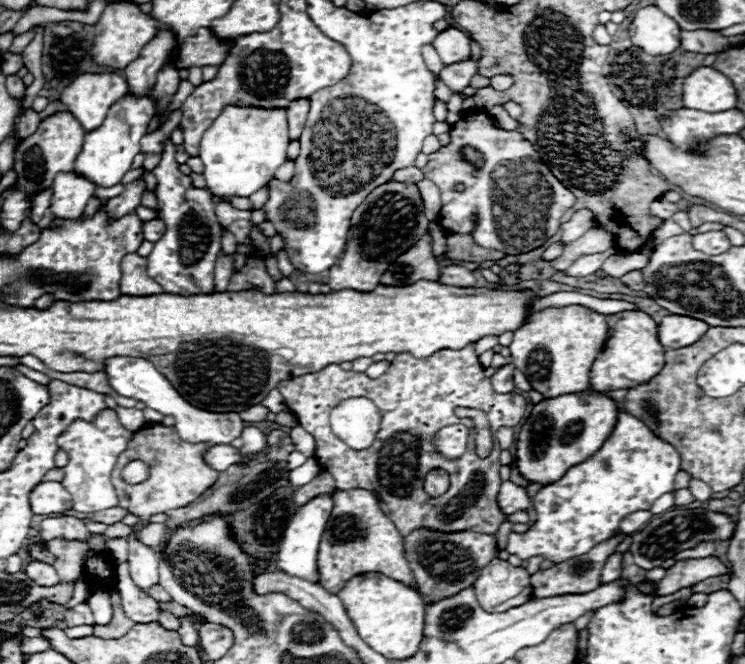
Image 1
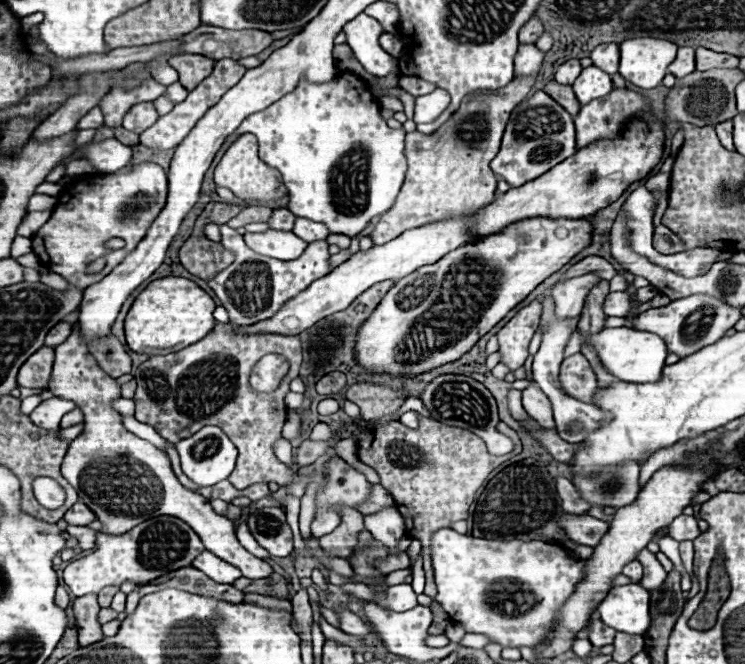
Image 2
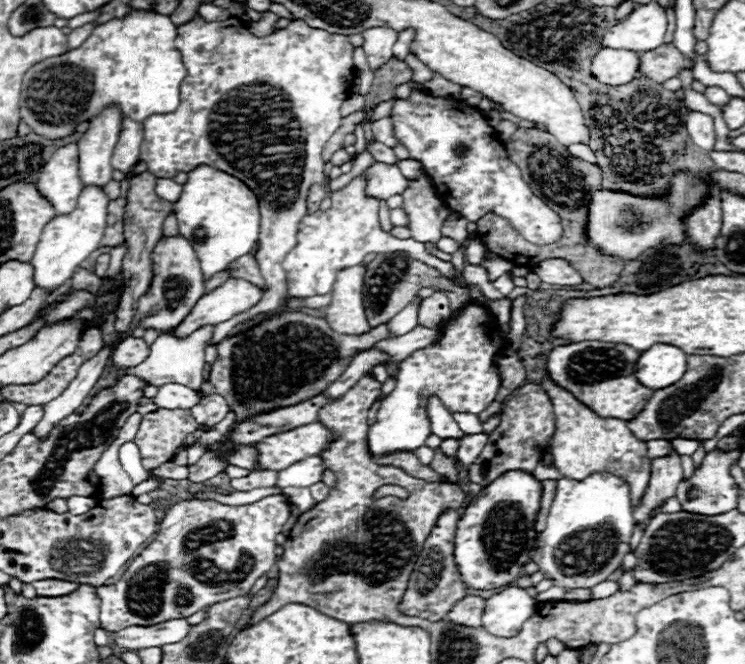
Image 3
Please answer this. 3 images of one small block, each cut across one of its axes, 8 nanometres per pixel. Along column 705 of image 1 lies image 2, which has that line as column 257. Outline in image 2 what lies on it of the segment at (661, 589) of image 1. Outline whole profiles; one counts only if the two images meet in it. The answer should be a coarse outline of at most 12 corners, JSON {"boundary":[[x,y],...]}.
{"boundary":[[78,324],[48,390],[86,416],[62,476],[124,534],[176,516],[246,578],[272,566],[184,488],[164,452],[124,428],[116,380]]}

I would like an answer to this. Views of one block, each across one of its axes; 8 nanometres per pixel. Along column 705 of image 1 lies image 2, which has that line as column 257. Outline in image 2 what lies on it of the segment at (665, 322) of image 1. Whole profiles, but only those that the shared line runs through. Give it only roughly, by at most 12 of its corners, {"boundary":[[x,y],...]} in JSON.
{"boundary":[[472,214],[356,252],[238,332],[296,336],[384,280],[438,262]]}

